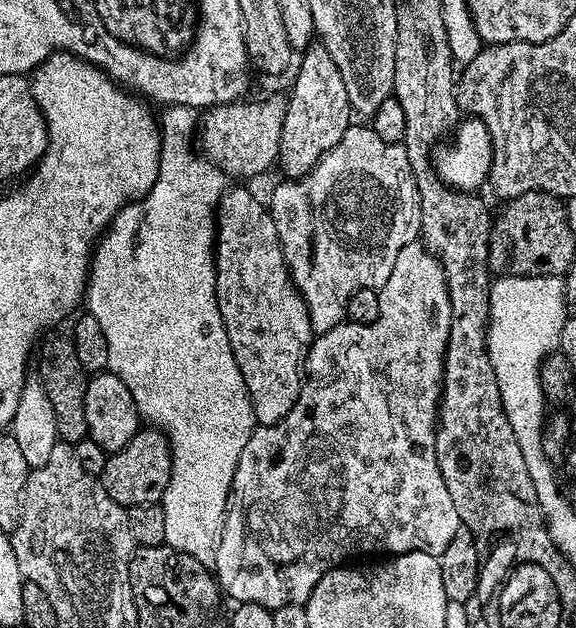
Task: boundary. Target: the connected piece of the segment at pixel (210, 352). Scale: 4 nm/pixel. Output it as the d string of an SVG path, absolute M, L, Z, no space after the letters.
M167 106L162 118L160 117L162 135L162 155L158 165L158 175L152 188L142 198L129 202L115 214L110 225L106 227L101 238L98 239L90 259L90 277L86 284L85 309L96 320L100 320L100 328L104 328L104 340L108 340L108 370L109 373L120 376L128 392L132 392L132 400L136 400L139 419L151 427L157 428L170 441L170 455L172 456L172 476L168 480L166 497L161 503L164 512L165 545L176 548L188 556L196 556L200 564L213 567L216 560L216 548L220 548L222 525L226 515L226 497L230 495L232 476L236 472L236 464L240 460L240 452L244 452L244 444L256 429L254 409L248 396L248 388L244 384L244 376L240 376L240 368L236 364L236 356L228 340L228 332L224 328L224 320L218 311L218 297L216 296L216 268L214 267L214 243L216 241L216 207L222 195L228 189L228 175L218 166L206 161L201 153L196 152L196 127L200 122L200 114L192 106Z

